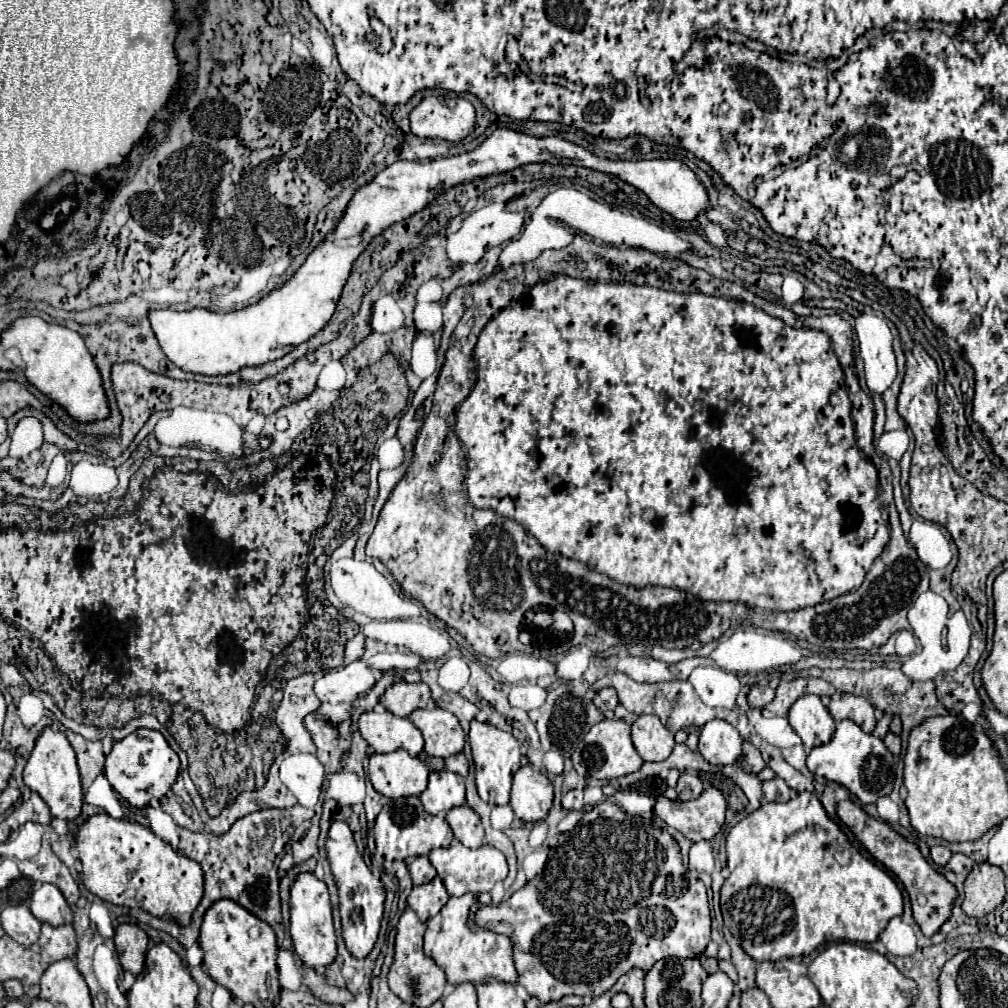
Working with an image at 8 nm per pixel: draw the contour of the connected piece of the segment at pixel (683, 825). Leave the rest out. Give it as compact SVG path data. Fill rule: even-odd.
M712 784L696 800L668 800L666 796L656 798L654 814L668 826L682 832L688 840L700 842L714 838L722 824L726 812L726 796Z

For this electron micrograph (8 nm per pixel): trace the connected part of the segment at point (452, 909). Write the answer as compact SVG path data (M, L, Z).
M464 894L460 898L450 898L442 910L426 922L424 952L434 958L434 962L446 972L448 982L472 982L480 984L486 978L498 978L502 982L516 982L516 968L512 960L512 944L508 936L494 934L492 930L480 928L476 924L476 912L480 910L480 900L476 894Z

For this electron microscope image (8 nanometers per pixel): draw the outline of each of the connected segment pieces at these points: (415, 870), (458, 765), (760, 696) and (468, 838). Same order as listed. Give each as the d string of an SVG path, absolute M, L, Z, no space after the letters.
M416 856L410 864L408 864L408 870L412 874L412 882L414 884L426 884L430 882L434 876L436 876L436 870L432 868L428 856Z
M462 752L456 754L456 756L448 756L444 762L446 762L446 770L456 772L460 776L466 776L468 774L468 762L466 762L466 756Z
M756 684L748 692L748 704L752 708L764 708L768 702L772 702L772 698L774 698L774 690L770 686Z
M468 804L452 808L446 820L454 832L454 838L460 840L464 846L480 848L484 844L484 828L480 816Z

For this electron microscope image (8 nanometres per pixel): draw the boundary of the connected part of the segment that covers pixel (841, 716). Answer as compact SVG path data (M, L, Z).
M846 692L840 694L840 696L834 696L834 698L830 698L828 712L832 714L832 718L836 722L846 720L846 718L856 722L864 732L872 732L874 726L876 726L874 708L862 696L852 696L852 694L846 694Z

